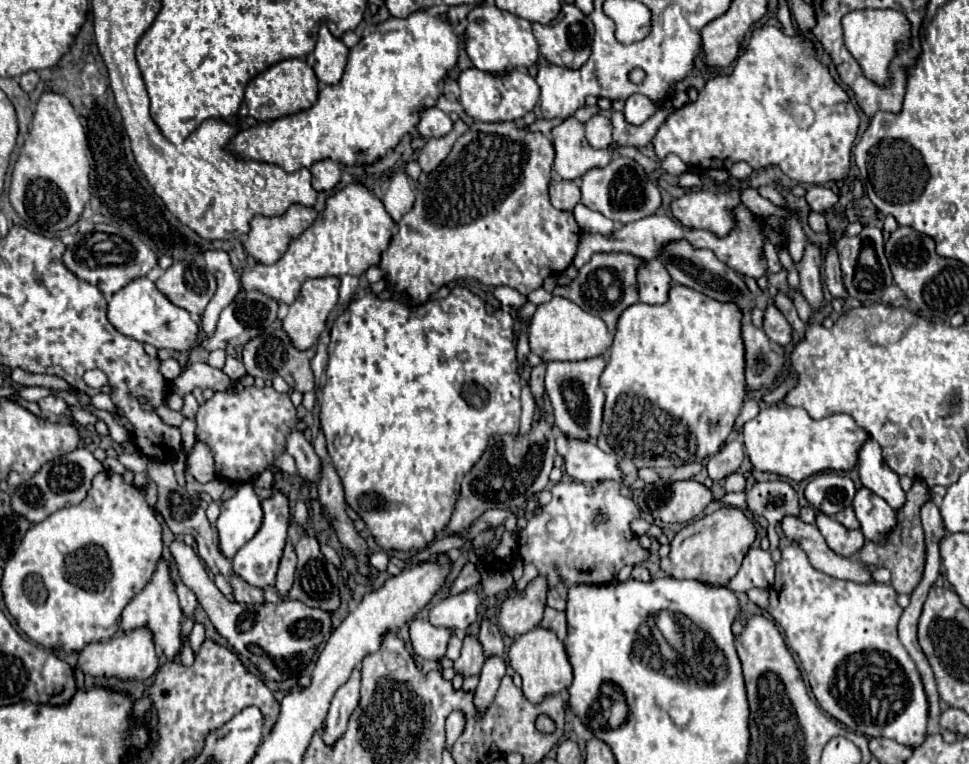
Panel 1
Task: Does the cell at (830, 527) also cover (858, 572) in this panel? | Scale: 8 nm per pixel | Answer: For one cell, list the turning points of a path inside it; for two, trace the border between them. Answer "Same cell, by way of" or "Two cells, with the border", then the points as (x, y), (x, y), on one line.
Two cells, with the border (815, 523), (818, 530), (822, 533), (826, 544), (836, 554), (840, 554), (840, 556), (856, 556)

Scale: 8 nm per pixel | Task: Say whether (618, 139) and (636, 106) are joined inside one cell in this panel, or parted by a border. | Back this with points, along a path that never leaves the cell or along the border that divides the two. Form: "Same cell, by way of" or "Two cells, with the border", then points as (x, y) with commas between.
Two cells, with the border (622, 111), (628, 124), (640, 126), (648, 118), (651, 118), (653, 113), (656, 113), (657, 107)

